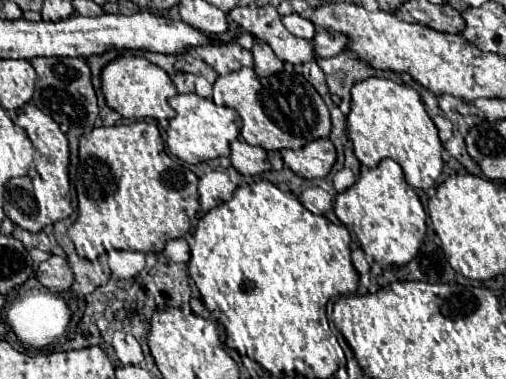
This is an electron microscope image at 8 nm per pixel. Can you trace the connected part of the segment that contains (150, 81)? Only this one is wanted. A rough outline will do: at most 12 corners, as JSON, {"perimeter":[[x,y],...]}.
{"perimeter":[[126,55],[102,69],[108,107],[128,119],[174,117],[166,71]]}

